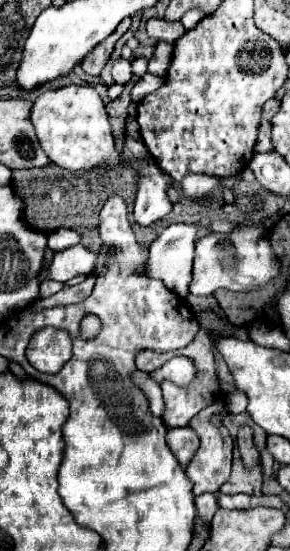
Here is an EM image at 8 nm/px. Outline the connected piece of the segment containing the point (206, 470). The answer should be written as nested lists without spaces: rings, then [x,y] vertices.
[[[216,400],[214,404],[210,404],[208,408],[204,408],[202,412],[198,412],[192,420],[190,420],[190,428],[200,436],[200,448],[194,454],[194,458],[190,460],[186,474],[190,476],[190,480],[194,482],[194,494],[204,494],[204,492],[218,492],[220,486],[230,478],[230,466],[232,466],[232,438],[228,434],[228,430],[222,426],[222,416],[226,412],[226,404],[224,400]]]

